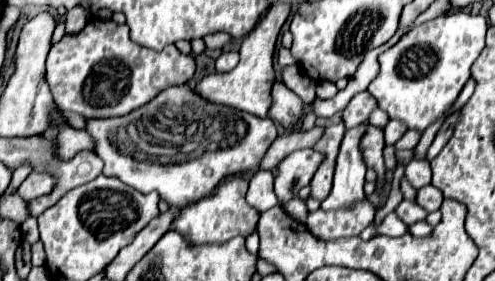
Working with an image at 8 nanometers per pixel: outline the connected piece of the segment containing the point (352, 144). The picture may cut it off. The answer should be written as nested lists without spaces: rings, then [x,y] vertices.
[[[363,127],[347,129],[341,151],[337,157],[333,189],[329,197],[321,203],[323,211],[347,209],[359,201],[365,201],[363,185],[365,185],[365,163],[359,153],[359,139],[363,135]]]

